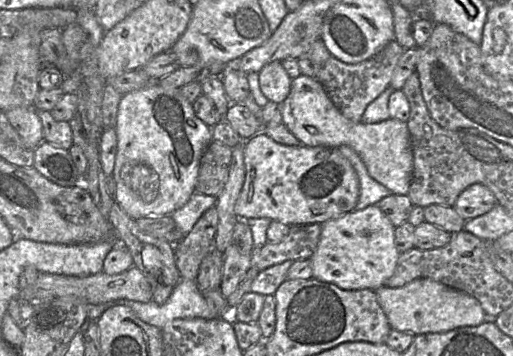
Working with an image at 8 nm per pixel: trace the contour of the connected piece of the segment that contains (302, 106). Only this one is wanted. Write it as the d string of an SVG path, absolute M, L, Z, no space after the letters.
M301 74L292 79L291 90L281 103L282 122L299 140L300 144L310 147L337 147L347 145L352 148L363 161L369 175L385 186L393 194L407 195L412 180L413 152L407 122L389 118L378 123L353 122L346 118L334 105L324 86L314 77Z

